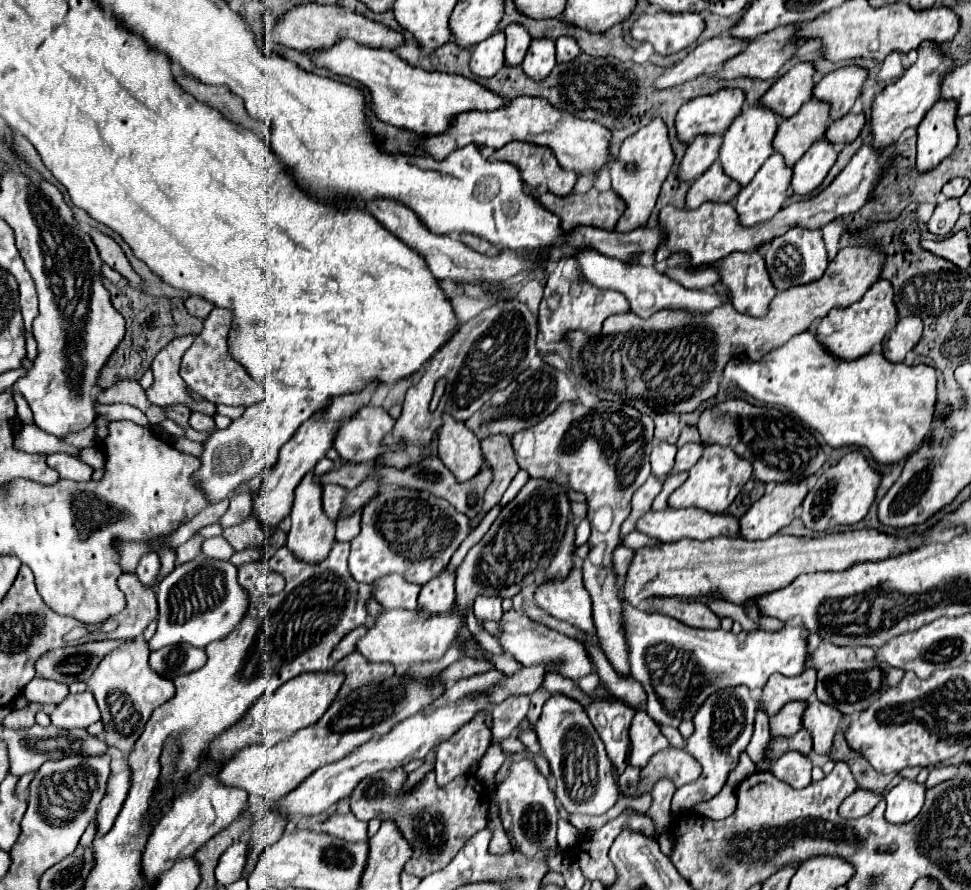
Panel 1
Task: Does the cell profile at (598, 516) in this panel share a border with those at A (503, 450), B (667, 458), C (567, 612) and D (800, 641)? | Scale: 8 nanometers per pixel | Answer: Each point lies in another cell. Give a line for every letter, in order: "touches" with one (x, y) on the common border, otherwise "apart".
A: touches (514, 453)
B: touches (649, 457)
C: touches (591, 600)
D: touches (623, 636)

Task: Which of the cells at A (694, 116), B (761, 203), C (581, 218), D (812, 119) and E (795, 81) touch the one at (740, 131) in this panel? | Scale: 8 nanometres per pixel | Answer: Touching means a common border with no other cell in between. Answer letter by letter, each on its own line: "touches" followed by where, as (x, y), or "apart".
A: touches (733, 118)
B: touches (758, 169)
C: apart
D: touches (775, 135)
E: touches (771, 109)

